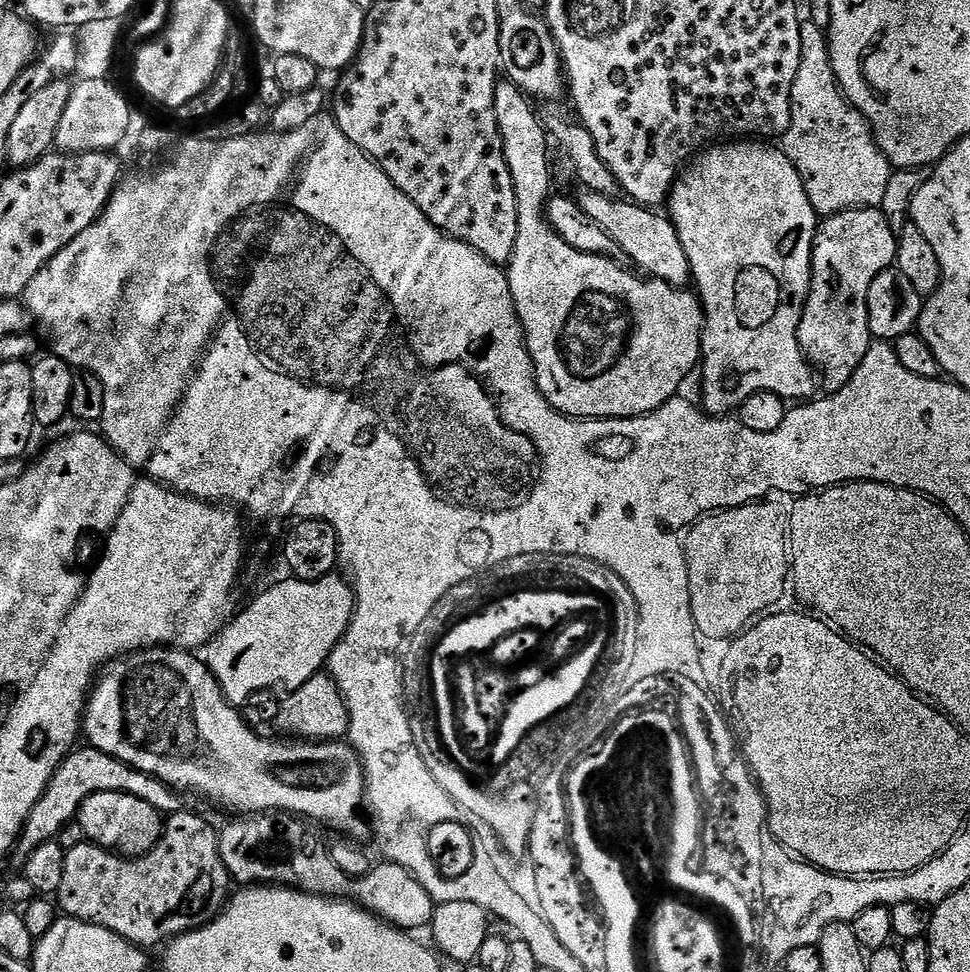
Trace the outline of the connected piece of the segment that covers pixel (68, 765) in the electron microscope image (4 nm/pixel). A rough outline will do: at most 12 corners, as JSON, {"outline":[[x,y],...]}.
{"outline":[[96,748],[68,753],[20,832],[26,858],[103,792],[162,814],[181,793]]}

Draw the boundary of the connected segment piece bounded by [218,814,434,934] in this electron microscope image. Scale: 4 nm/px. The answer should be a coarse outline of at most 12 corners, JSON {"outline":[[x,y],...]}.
{"outline":[[292,814],[218,832],[240,886],[294,888],[373,911],[409,934],[434,901],[402,866],[353,879]]}

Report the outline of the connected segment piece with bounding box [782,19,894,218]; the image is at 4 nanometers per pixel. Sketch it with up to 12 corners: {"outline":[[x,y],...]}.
{"outline":[[825,29],[782,137],[817,217],[879,208],[894,169],[844,97]]}

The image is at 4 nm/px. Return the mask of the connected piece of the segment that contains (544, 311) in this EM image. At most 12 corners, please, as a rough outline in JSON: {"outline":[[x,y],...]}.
{"outline":[[497,81],[536,385],[630,420],[701,363],[691,291],[566,246],[541,113]]}

